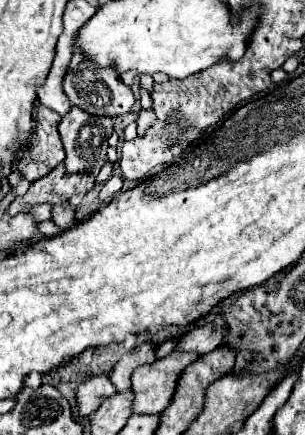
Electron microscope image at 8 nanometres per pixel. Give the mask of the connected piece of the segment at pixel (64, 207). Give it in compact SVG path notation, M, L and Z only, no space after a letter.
M62 203L62 205L54 205L52 209L52 221L60 227L60 229L68 229L76 223L76 217L74 217L74 207L70 203Z

